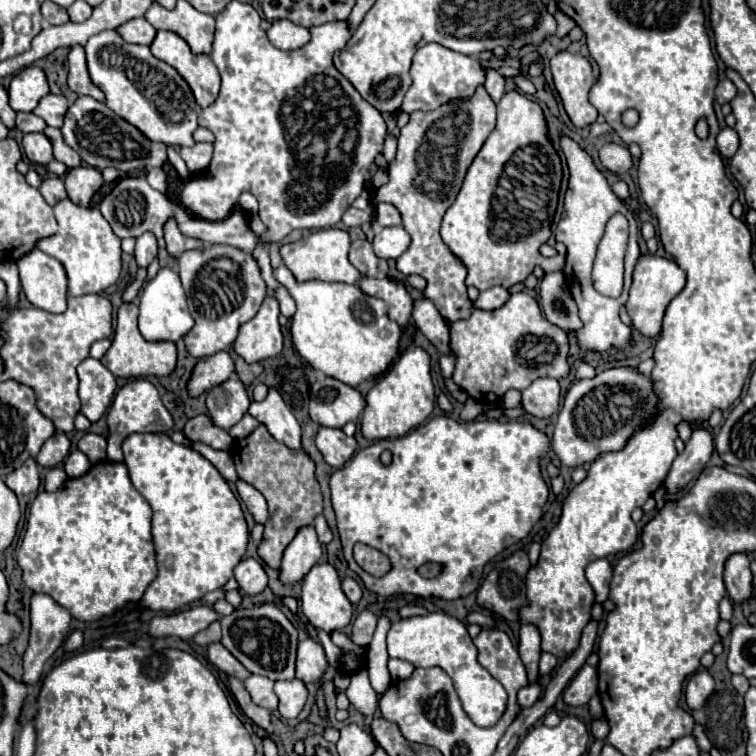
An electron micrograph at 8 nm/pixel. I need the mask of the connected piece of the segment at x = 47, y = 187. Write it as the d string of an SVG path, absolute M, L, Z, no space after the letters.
M50 176L50 178L46 178L46 180L40 184L38 190L40 190L42 198L44 198L50 206L54 206L58 200L62 200L62 198L66 196L64 180L58 178L58 176Z

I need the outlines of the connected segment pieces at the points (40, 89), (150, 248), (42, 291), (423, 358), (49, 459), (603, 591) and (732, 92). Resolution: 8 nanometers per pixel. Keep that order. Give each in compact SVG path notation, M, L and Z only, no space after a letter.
M26 66L18 70L8 86L8 96L10 96L10 106L16 112L32 112L40 98L48 94L48 82L46 74L38 66Z
M144 232L144 234L136 240L136 250L134 250L134 256L136 256L138 266L148 266L148 264L156 258L156 254L158 254L156 236Z
M34 248L18 260L18 268L22 290L32 306L52 314L66 310L66 270L56 258Z
M418 346L408 348L366 394L366 408L360 418L362 434L368 440L400 438L432 414L434 402L436 396L430 378L430 354Z
M56 432L44 442L40 454L36 456L36 462L44 468L58 466L68 456L68 448L70 448L70 440L64 436L64 432Z
M596 560L586 568L586 578L596 594L596 602L604 602L608 598L608 584L612 580L612 566L608 560Z
M724 78L724 80L716 86L716 102L718 102L718 104L726 104L726 102L730 102L734 96L736 96L736 86L734 86L728 78Z

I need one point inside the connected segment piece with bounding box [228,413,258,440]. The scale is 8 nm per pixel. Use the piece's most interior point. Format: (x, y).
(247, 424)

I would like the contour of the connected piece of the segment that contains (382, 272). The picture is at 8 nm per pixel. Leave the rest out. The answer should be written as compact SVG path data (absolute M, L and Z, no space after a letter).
M354 240L350 248L350 262L360 270L362 276L374 276L374 278L386 278L388 264L386 260L378 258L372 250L372 244L368 240Z

